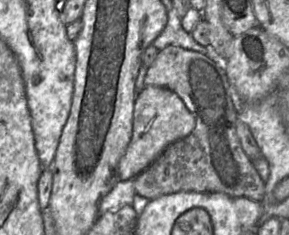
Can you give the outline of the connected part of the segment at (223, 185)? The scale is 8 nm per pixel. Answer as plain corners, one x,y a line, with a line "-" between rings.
169,45
160,50
148,67
146,86
158,86
175,92
195,118
193,131
171,144
142,173
133,179
136,194
153,200
177,192
223,193
230,197
261,202
265,182
246,155
236,133
237,110
222,62
215,57

